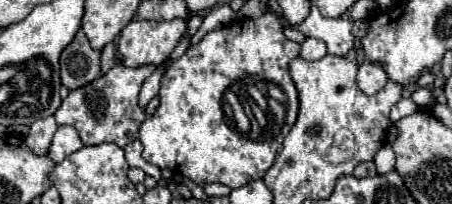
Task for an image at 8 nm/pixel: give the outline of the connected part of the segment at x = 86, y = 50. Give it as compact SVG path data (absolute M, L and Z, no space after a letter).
M79 31L73 43L61 55L61 83L67 89L83 87L101 75L101 51L89 45L89 39Z

